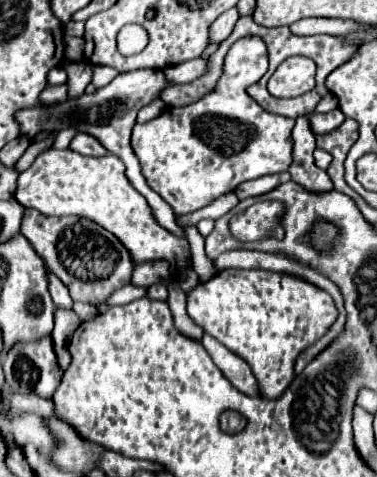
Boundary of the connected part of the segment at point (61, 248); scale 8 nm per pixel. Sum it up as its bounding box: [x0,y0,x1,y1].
[21,209,133,303]

